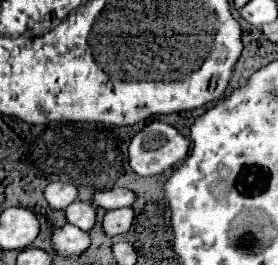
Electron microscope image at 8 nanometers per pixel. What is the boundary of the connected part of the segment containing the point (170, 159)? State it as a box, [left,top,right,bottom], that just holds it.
[129,122,189,176]

